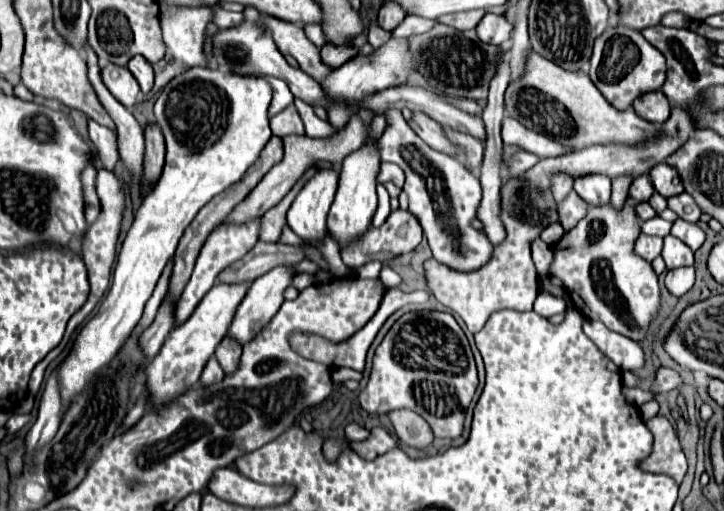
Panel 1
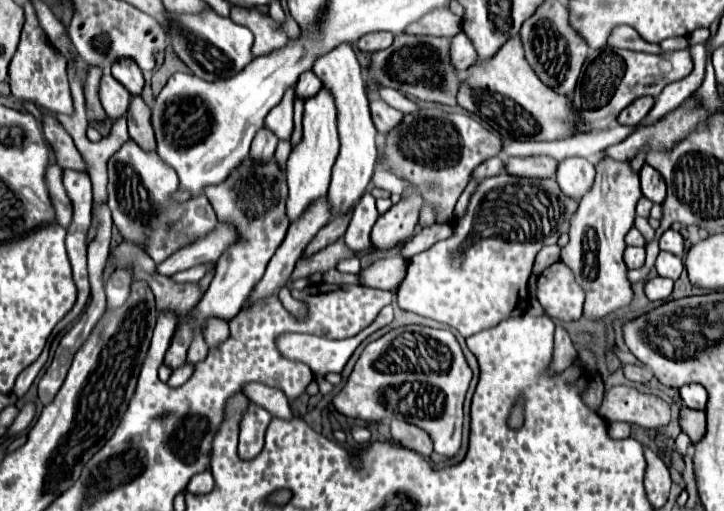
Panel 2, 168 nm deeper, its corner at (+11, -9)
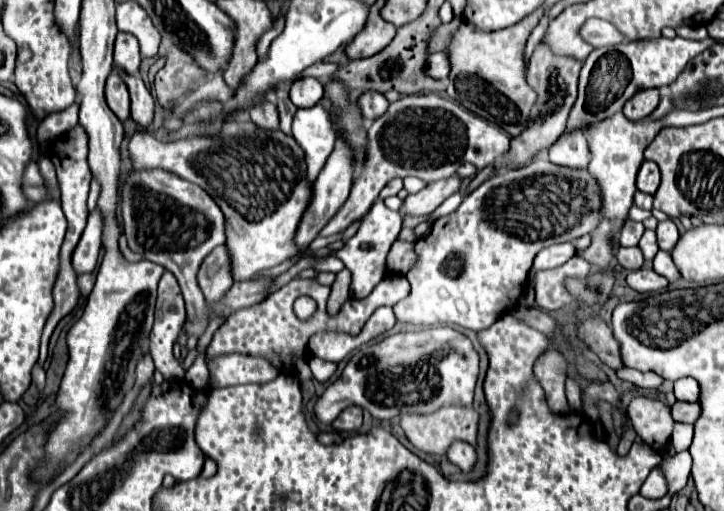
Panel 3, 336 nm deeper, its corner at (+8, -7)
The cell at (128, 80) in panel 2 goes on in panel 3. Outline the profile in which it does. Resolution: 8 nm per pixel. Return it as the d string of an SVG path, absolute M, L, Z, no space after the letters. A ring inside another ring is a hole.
M117 33L115 39L115 67L127 75L135 75L141 65L139 43L133 35Z

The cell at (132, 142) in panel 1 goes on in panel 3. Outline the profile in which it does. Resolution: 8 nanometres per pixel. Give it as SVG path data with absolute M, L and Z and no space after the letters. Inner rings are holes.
M129 169L129 173L125 177L121 177L121 219L123 219L123 235L127 237L127 243L131 247L131 251L141 253L145 259L165 265L177 279L183 291L183 299L185 299L185 307L187 307L187 323L185 323L185 333L189 337L203 337L209 319L205 315L205 299L203 293L197 285L197 269L201 265L201 261L211 253L213 247L223 245L225 243L225 233L223 233L223 213L217 207L217 203L207 195L207 191L203 191L199 185L189 183L181 177L177 177L175 173L169 171L161 171L161 169Z

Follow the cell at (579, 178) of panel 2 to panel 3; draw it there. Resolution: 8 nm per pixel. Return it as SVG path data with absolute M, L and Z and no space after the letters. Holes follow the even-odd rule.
M573 131L569 135L561 135L549 149L549 161L561 167L585 169L591 161L589 143L581 131Z

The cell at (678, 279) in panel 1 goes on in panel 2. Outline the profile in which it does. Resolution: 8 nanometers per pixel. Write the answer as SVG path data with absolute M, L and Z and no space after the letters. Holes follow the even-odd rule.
M654 277L654 279L648 279L646 285L644 285L644 293L650 301L664 301L668 299L668 295L672 293L672 285L674 281L672 279L664 279L664 277Z

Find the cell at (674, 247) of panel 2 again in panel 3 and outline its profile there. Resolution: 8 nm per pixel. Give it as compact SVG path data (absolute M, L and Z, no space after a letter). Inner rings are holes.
M663 221L657 225L655 229L657 233L657 243L659 243L659 249L663 251L673 251L675 249L675 243L679 241L679 231L675 227L673 221Z

